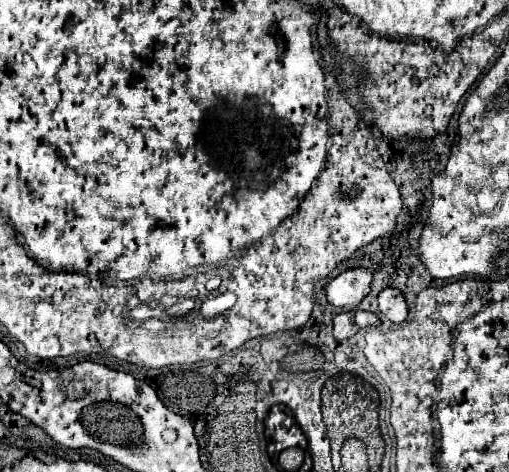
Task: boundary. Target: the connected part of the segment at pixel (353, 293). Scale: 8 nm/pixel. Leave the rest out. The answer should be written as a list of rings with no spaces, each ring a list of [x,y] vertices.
[[[365,268],[341,272],[337,278],[325,284],[323,292],[333,308],[357,308],[363,296],[369,292],[371,272]]]

